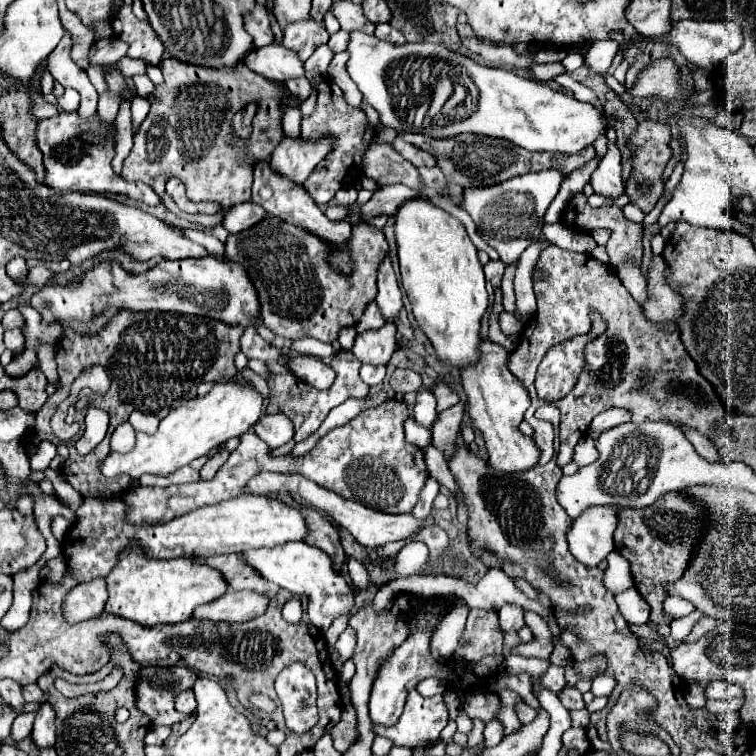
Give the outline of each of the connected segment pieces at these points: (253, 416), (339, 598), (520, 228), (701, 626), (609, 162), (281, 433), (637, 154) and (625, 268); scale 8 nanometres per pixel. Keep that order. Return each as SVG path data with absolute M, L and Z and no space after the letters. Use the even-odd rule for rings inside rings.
M236 379L216 381L212 391L206 397L196 397L184 401L180 407L172 409L162 421L156 433L136 433L136 447L130 453L110 451L110 455L100 461L98 469L104 477L130 475L132 481L138 481L142 475L160 475L166 477L176 469L192 463L194 459L208 455L212 447L226 443L230 437L238 437L248 431L262 413L262 397L250 387L238 387Z
M288 541L286 545L270 547L270 549L250 549L240 555L250 567L264 579L276 583L282 589L288 589L294 595L308 597L308 617L312 625L316 625L322 633L330 627L330 623L340 617L348 615L354 607L354 591L344 579L342 573L332 569L330 557L320 551L318 547L306 545L304 541Z
M546 169L538 173L518 175L490 187L470 187L464 189L464 201L460 203L460 207L472 215L478 235L492 249L498 251L502 263L512 265L530 243L540 239L544 227L544 213L558 195L564 179L566 175L558 173L558 169Z
M700 619L700 621L694 625L692 633L686 637L686 641L688 641L688 643L698 641L698 639L700 639L704 633L708 633L710 629L714 629L714 621L712 621L712 619Z
M606 129L608 137L608 153L600 161L600 167L592 173L590 185L598 195L618 197L624 191L624 183L620 177L620 149L616 147L616 131Z
M266 415L254 425L254 431L268 447L282 447L294 435L292 421L286 415Z
M646 119L646 121L640 121L638 123L638 129L636 133L632 135L630 139L630 151L634 155L634 171L626 183L626 195L630 197L630 201L634 205L638 205L644 213L650 213L654 209L654 205L658 202L664 191L664 183L662 181L662 173L666 163L670 161L672 157L672 151L668 147L670 143L670 137L672 137L672 131L670 131L670 125L662 123L662 121L652 121L652 119ZM642 183L649 183L649 192L646 195L641 195L638 191L638 187Z
M628 261L628 265L624 263L622 267L618 267L618 277L622 279L624 287L630 291L630 295L632 295L640 305L646 303L646 299L648 299L648 295L646 295L646 281L644 281L642 271L640 271L638 267L634 267L630 261Z

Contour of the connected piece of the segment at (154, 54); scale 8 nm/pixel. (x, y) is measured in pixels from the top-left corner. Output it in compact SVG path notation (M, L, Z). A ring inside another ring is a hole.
M132 5L124 7L124 13L120 13L114 23L114 33L124 41L128 43L128 57L134 57L134 59L144 59L148 63L158 63L162 59L162 53L164 53L164 47L160 45L160 41L156 39L152 27L138 19L132 11Z

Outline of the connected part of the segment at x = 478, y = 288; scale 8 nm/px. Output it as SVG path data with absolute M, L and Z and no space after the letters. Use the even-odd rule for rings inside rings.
M428 199L406 201L396 213L396 243L400 259L400 277L402 287L412 303L412 313L418 327L430 339L436 357L454 369L466 369L476 365L480 359L482 343L482 317L488 309L488 291L482 265L476 257L476 247L472 245L464 225L450 213L434 207Z

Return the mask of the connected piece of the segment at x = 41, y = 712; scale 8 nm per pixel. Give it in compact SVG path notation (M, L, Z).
M48 701L40 703L38 713L36 713L36 721L34 721L34 731L32 731L32 737L38 747L52 747L56 743L54 721L56 721L56 711L52 709L52 705Z

